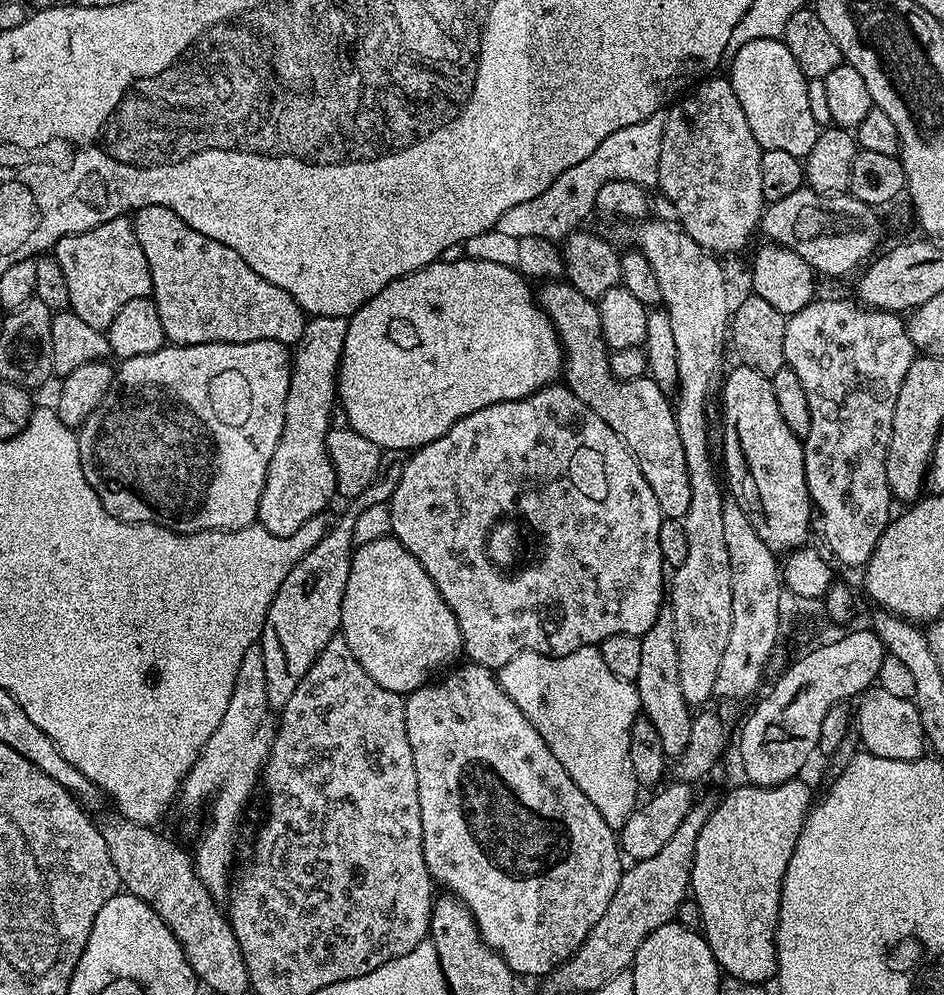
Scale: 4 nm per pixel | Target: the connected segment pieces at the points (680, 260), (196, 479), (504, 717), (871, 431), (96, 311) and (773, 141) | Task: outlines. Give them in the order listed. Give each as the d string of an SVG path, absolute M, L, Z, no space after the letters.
M648 218L637 223L635 228L632 240L636 244L633 245L648 259L654 278L658 278L662 304L670 314L674 343L678 345L674 407L678 438L682 438L682 450L686 450L686 466L690 474L690 510L683 518L690 551L686 554L686 562L682 562L682 566L670 576L670 615L676 631L678 682L682 686L682 698L690 706L704 706L707 700L713 699L714 678L718 678L722 666L722 653L730 638L732 617L730 554L726 550L726 534L722 534L726 492L721 477L720 480L716 477L718 464L712 461L712 440L708 437L708 399L715 388L717 391L721 379L720 367L724 364L726 337L730 332L728 288L724 285L724 268L716 261L719 259L698 246L698 242L694 242L679 223Z
M255 340L245 344L174 344L169 343L163 348L154 350L154 354L138 354L138 358L129 360L120 360L115 369L110 386L98 402L96 409L90 414L90 418L85 424L81 424L78 429L76 441L78 442L78 454L82 462L82 474L86 474L86 482L98 494L102 506L114 518L125 520L127 524L160 524L163 528L169 528L171 532L233 532L239 528L245 528L251 524L257 523L258 502L262 496L262 486L266 482L266 470L270 466L270 458L274 454L274 446L278 446L278 438L282 434L284 425L284 411L286 410L286 394L290 390L290 378L292 377L292 356L290 355L289 345L278 342L277 340Z
M464 662L461 668L456 668L445 680L427 682L420 688L404 696L404 713L406 714L406 734L410 738L410 746L414 754L414 774L418 780L418 810L422 810L422 854L432 875L433 881L440 884L457 900L470 910L480 931L480 937L508 963L508 969L517 977L540 976L547 977L559 964L565 964L582 946L586 934L594 930L594 922L606 914L606 906L610 906L610 898L614 898L614 890L618 890L618 882L622 871L622 853L618 843L617 833L598 814L594 802L578 790L574 778L566 774L562 762L554 758L550 746L534 730L534 726L518 710L502 690L497 673L481 664Z
M817 298L802 310L787 317L786 342L784 343L784 363L794 374L798 374L798 382L802 382L802 390L806 390L806 402L810 402L810 434L803 437L804 469L806 470L806 486L812 499L815 511L818 513L818 524L824 527L824 540L828 548L848 568L859 569L867 565L872 552L878 546L882 534L888 529L890 515L888 511L894 505L894 497L888 479L886 478L886 458L892 437L894 422L894 406L898 406L898 390L902 390L902 378L906 378L906 370L916 360L918 355L914 342L908 333L908 325L899 315L891 312L880 312L877 308L867 307L855 299L852 300L823 300Z
M119 216L113 220L102 222L102 226L94 226L85 232L63 236L54 246L54 255L58 266L62 266L62 274L66 274L66 287L70 290L68 308L82 322L94 326L94 330L104 332L114 322L114 314L130 302L130 298L151 297L152 275L146 262L146 254L142 254L142 246L138 242L135 223L128 216Z
M754 38L754 42L746 42L742 50L730 57L730 64L732 69L726 73L727 79L761 149L786 150L786 154L801 158L808 156L818 135L807 93L809 81L798 70L798 62L794 62L794 54L790 54L783 39Z

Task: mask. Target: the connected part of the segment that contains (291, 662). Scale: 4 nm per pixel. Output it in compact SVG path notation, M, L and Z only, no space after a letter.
M383 449L373 481L361 494L349 499L346 510L329 527L318 546L309 550L292 567L290 574L286 574L286 582L278 586L278 594L274 594L274 602L270 602L270 610L266 614L266 622L258 641L262 650L262 662L266 666L266 698L269 709L284 709L298 682L323 654L324 647L341 631L341 608L354 553L354 525L362 511L392 499L394 490L401 481L407 457L406 450Z

